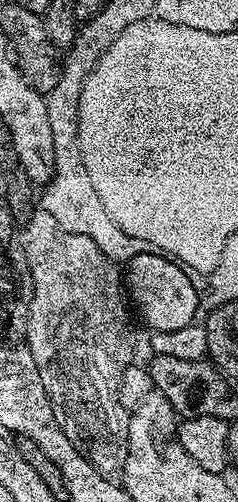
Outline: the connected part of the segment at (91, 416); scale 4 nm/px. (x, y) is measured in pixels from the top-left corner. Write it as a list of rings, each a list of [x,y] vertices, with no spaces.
[[[46,208],[36,209],[35,215],[22,227],[21,245],[35,293],[29,304],[26,349],[33,360],[37,360],[37,372],[41,372],[41,384],[45,384],[45,392],[53,404],[53,416],[57,424],[61,424],[65,436],[69,436],[72,444],[91,461],[93,468],[105,476],[118,475],[125,468],[129,452],[131,419],[128,410],[121,408],[121,376],[125,376],[125,368],[136,361],[135,326],[127,307],[124,275],[93,240],[66,231],[53,216],[49,216]]]

